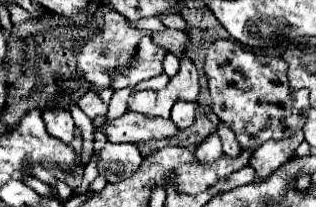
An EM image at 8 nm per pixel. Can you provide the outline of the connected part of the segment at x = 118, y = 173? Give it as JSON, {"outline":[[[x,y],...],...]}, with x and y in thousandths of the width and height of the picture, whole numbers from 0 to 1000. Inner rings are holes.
{"outline":[[[339,691],[313,768],[313,845],[345,884],[415,855],[453,797],[453,758],[421,691]]]}

